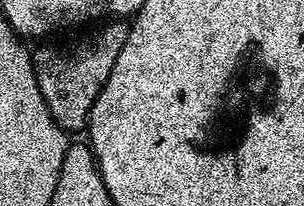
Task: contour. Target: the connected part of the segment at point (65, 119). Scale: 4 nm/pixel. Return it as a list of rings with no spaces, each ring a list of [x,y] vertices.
[[[114,19],[102,27],[102,37],[86,37],[75,45],[62,45],[59,49],[33,50],[34,74],[42,98],[61,129],[73,131],[87,128],[92,107],[104,83],[108,83],[108,75],[112,75],[112,67],[116,63],[116,55],[120,55],[120,47],[124,47],[128,39],[130,26],[125,20]]]

